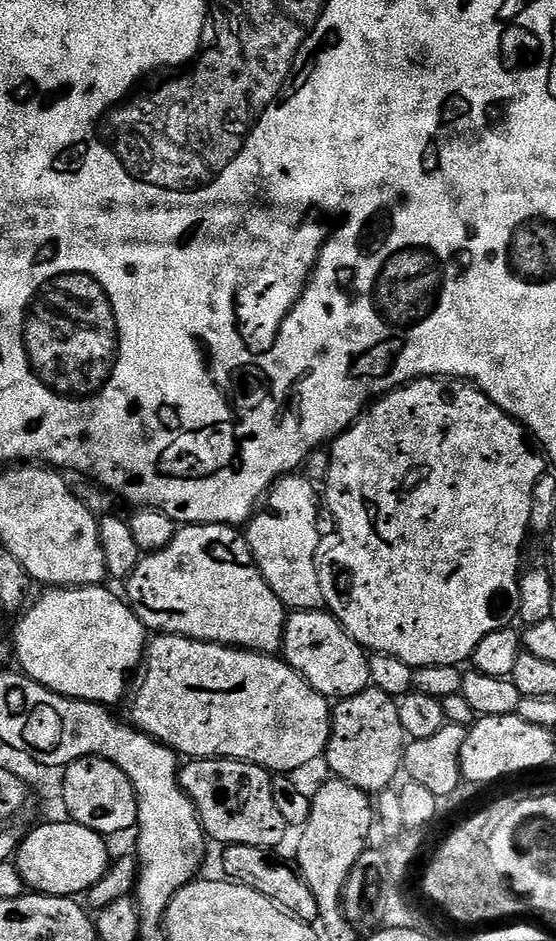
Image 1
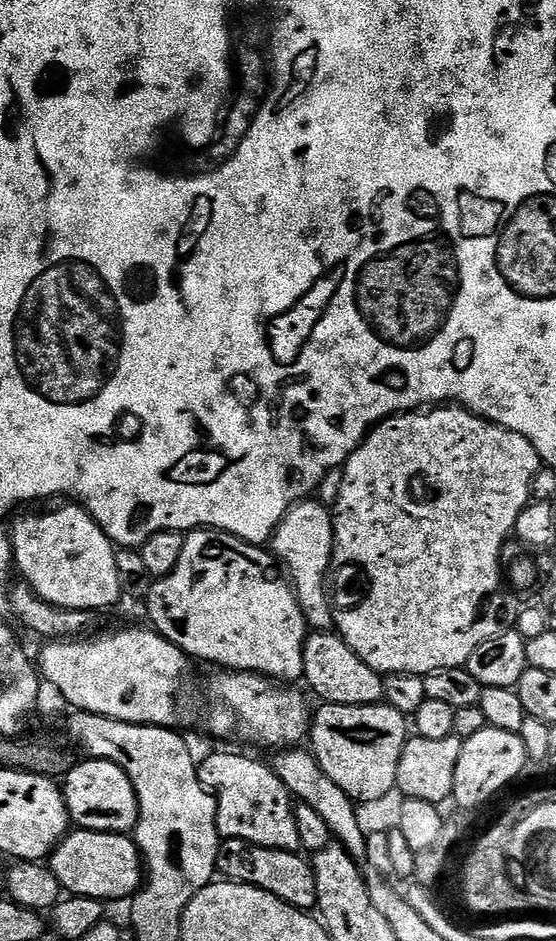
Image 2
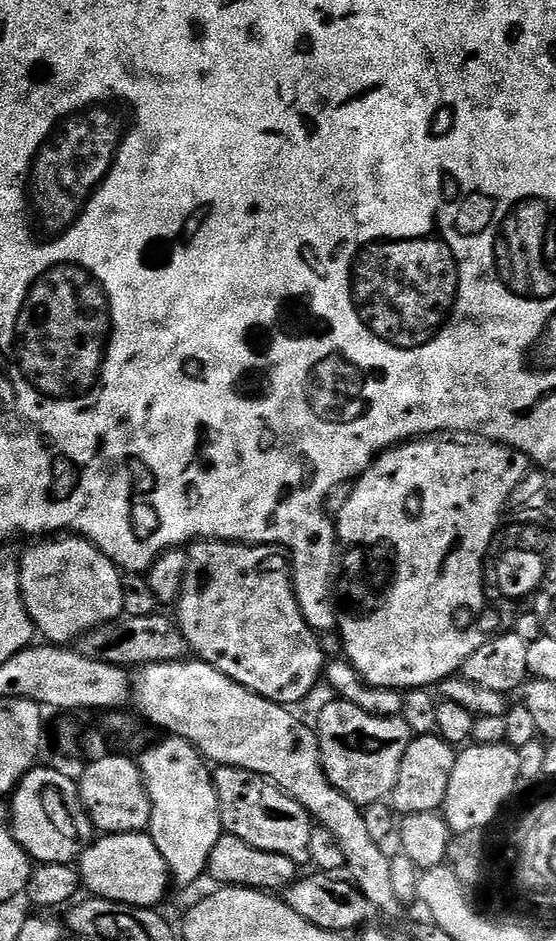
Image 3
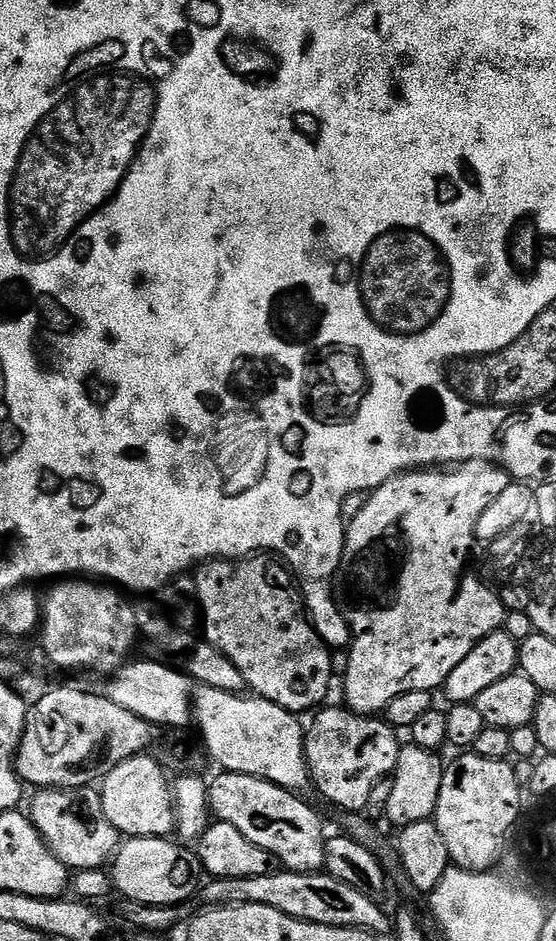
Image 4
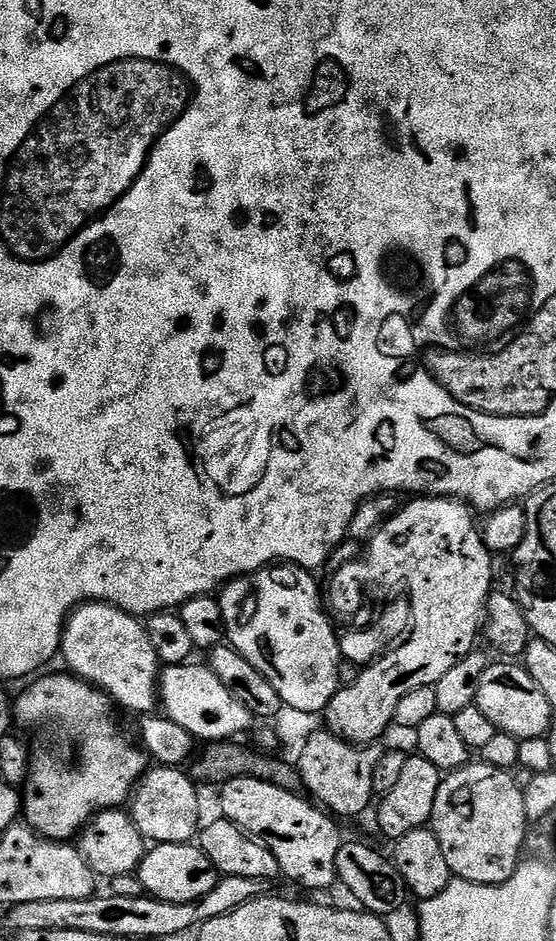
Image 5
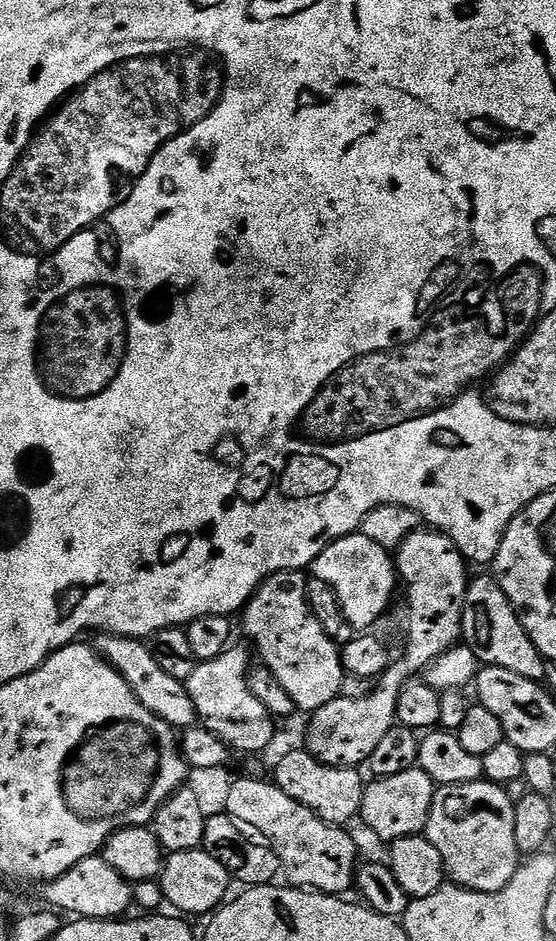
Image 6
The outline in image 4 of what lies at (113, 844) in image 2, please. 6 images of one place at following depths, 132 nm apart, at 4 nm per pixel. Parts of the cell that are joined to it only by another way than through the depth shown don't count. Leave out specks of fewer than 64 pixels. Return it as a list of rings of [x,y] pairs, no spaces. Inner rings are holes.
[[[134,836],[125,839],[116,849],[110,864],[113,889],[117,893],[121,892],[124,900],[133,900],[136,904],[163,908],[183,905],[183,900],[190,899],[195,892],[197,895],[202,884],[200,857],[188,848],[191,847],[163,836]]]

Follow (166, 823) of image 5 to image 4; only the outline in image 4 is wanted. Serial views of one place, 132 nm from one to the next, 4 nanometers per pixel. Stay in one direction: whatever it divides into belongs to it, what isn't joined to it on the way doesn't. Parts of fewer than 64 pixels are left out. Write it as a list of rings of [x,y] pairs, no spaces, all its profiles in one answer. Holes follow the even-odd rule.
[[[150,754],[126,758],[114,766],[98,788],[106,822],[120,831],[121,837],[171,837],[176,831],[176,801],[169,773]]]

